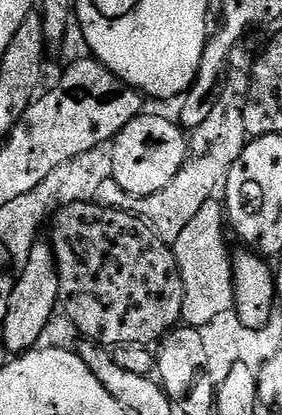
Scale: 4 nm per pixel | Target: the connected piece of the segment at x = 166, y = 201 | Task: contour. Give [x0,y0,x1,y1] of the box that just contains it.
[96,95,248,246]

